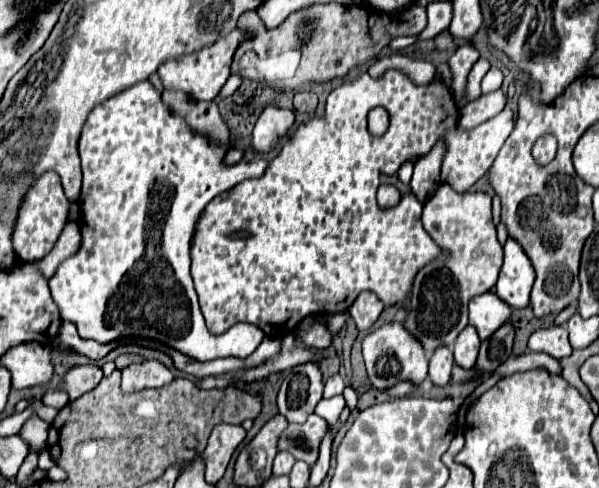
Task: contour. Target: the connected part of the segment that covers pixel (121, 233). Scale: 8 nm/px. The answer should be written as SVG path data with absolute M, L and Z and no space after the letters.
M138 82L134 86L130 86L128 90L122 90L120 94L108 98L106 102L98 104L96 110L92 110L84 122L84 128L82 128L82 134L80 134L80 140L78 140L78 150L80 150L80 160L82 160L82 174L84 174L84 180L82 180L82 192L80 192L80 198L78 198L78 204L80 204L80 234L82 234L82 242L80 242L80 250L66 258L54 272L54 276L48 280L50 284L50 292L52 292L52 298L54 302L58 304L60 310L64 310L64 316L70 316L70 322L76 324L78 328L78 334L80 338L88 338L88 340L96 340L100 344L108 344L108 342L114 342L114 340L120 340L120 338L144 338L144 340L152 340L152 342L160 342L160 344L166 344L178 352L182 352L184 356L192 358L192 360L198 360L198 362L204 362L204 360L214 360L214 358L248 358L262 342L264 338L264 332L252 324L234 324L232 328L228 328L224 334L220 336L214 336L208 332L206 324L204 324L204 316L200 312L200 306L198 306L198 298L196 298L196 290L194 290L194 284L192 284L192 278L190 278L190 242L192 242L192 234L194 234L194 226L196 226L196 218L200 216L200 212L206 208L206 204L230 190L232 186L236 186L238 182L246 180L246 178L260 178L268 166L268 162L262 158L262 156L254 156L250 160L240 160L238 164L234 166L228 166L224 162L224 156L228 152L230 146L210 138L208 134L202 134L202 132L196 132L188 126L188 122L174 114L164 102L162 102L162 94L148 82Z

